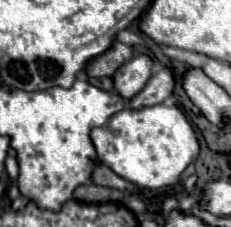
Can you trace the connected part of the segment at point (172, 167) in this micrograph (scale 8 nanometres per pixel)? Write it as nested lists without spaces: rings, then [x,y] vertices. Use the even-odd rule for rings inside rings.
[[[157,104],[139,110],[123,108],[111,118],[111,126],[119,130],[119,136],[113,136],[107,128],[95,128],[91,132],[97,158],[115,174],[141,188],[161,188],[177,182],[181,172],[197,160],[201,150],[191,122],[177,106]]]

